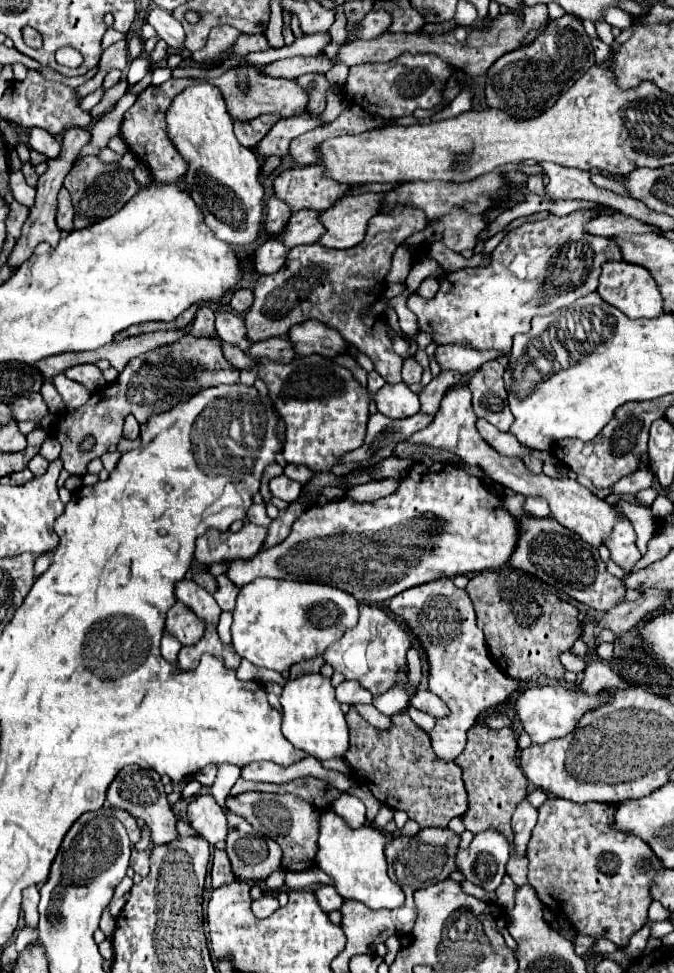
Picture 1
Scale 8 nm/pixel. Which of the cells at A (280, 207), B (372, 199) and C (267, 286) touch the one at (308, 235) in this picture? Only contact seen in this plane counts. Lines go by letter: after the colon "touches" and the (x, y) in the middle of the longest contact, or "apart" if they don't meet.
A: touches (286, 225)
B: touches (324, 224)
C: touches (304, 244)

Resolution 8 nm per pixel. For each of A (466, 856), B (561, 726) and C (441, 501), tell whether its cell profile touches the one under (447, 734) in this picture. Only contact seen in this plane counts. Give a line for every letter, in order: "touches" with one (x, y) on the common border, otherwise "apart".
A: apart
B: touches (519, 693)
C: touches (432, 580)

